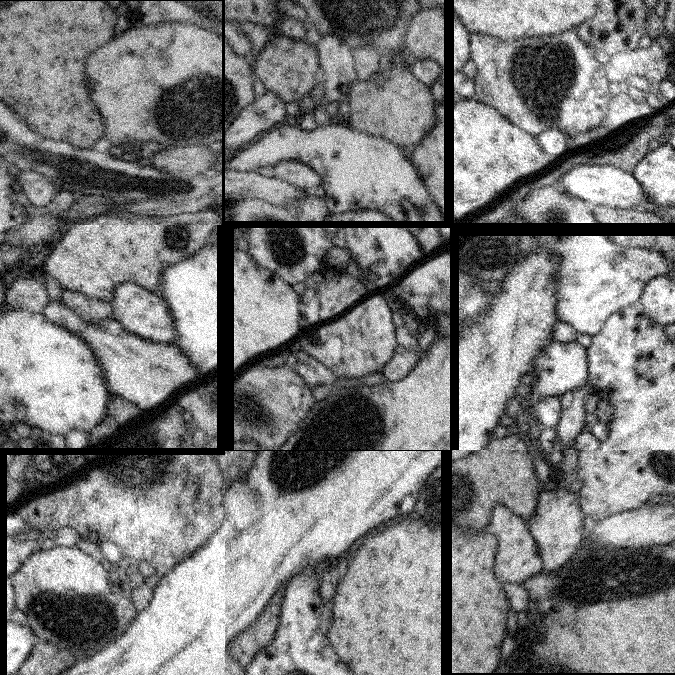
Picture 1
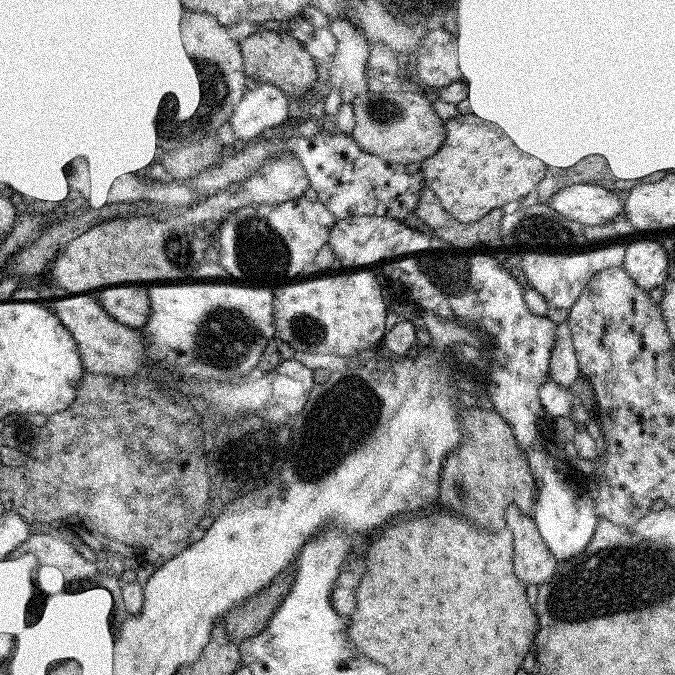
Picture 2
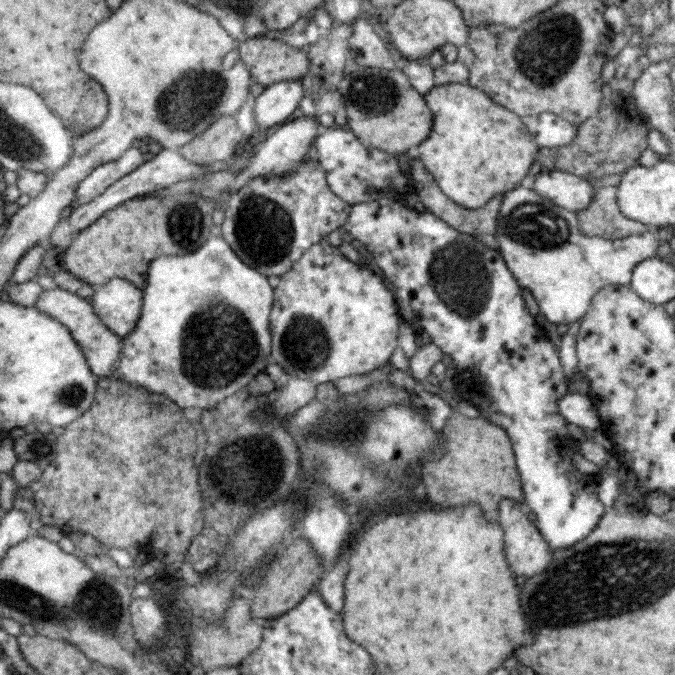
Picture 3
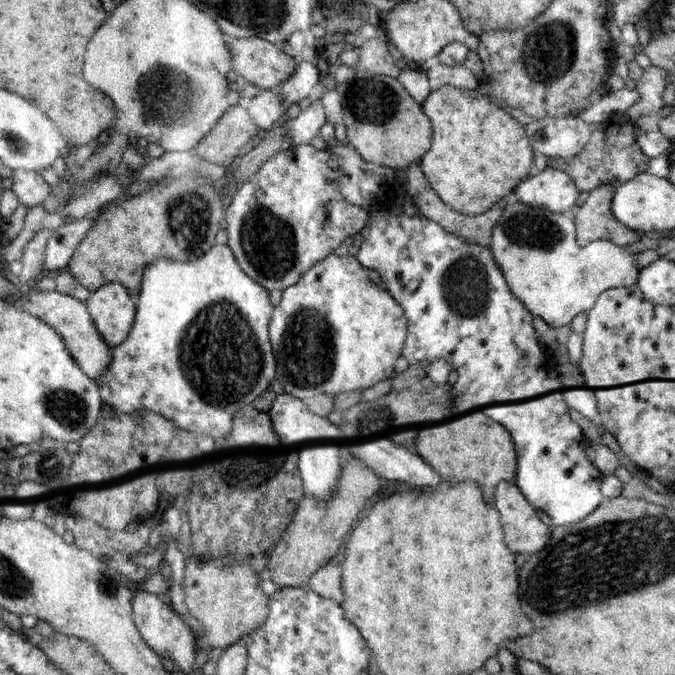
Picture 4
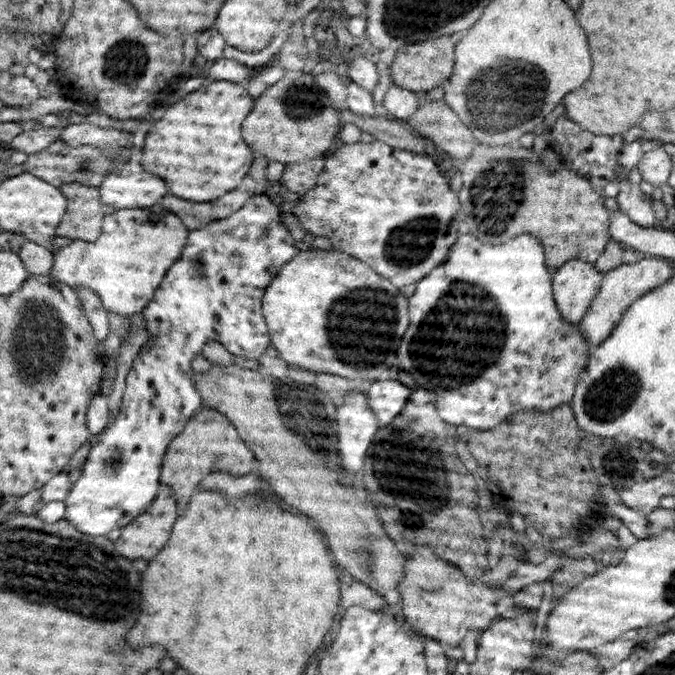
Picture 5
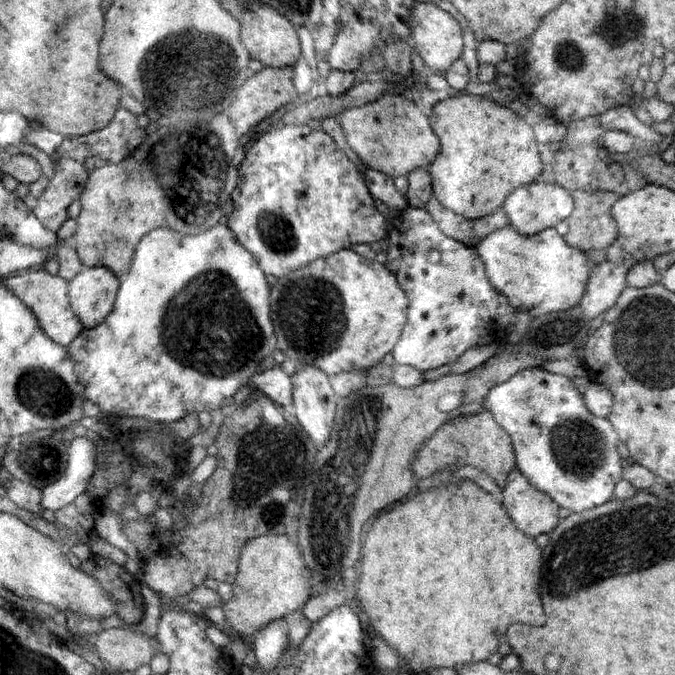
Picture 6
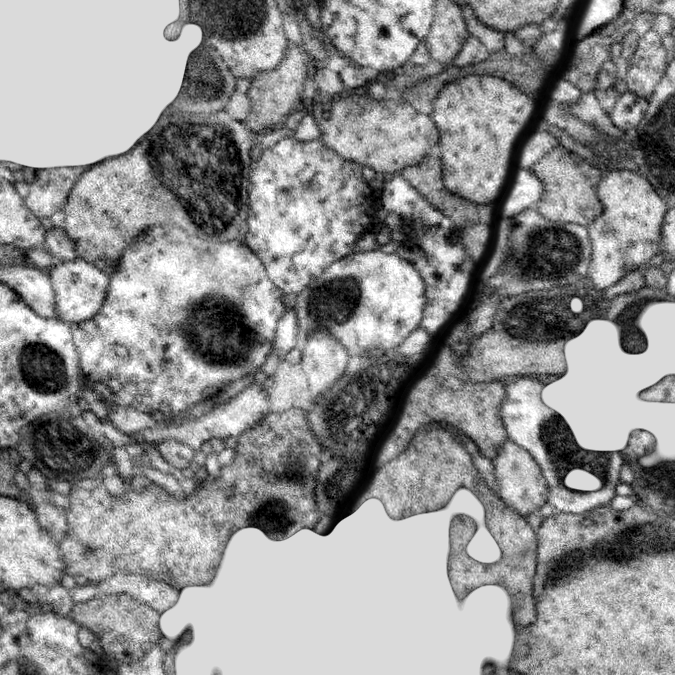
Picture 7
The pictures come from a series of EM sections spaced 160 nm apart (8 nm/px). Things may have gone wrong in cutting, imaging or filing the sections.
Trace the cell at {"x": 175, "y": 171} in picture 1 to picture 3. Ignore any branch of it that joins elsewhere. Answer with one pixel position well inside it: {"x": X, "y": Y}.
{"x": 219, "y": 142}

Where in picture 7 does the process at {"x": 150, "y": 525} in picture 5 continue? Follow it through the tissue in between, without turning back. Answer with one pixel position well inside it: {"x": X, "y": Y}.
{"x": 519, "y": 474}

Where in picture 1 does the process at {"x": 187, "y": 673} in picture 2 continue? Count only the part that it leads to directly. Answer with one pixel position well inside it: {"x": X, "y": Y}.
{"x": 230, "y": 674}

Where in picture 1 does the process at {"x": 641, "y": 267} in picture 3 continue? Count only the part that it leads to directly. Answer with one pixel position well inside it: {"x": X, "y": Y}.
{"x": 664, "y": 301}

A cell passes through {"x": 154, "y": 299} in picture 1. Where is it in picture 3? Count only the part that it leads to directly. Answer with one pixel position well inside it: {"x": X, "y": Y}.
{"x": 118, "y": 303}

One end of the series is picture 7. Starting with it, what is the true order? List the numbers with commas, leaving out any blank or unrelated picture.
7, 6, 5, 4, 3, 2, 1

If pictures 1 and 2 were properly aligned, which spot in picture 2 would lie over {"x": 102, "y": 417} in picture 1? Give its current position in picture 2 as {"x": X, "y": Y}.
{"x": 84, "y": 395}

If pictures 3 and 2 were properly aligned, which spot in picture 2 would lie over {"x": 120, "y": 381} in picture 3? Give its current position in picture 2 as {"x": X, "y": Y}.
{"x": 112, "y": 370}

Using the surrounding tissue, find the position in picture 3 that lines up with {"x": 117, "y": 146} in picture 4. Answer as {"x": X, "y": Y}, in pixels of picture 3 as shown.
{"x": 116, "y": 141}

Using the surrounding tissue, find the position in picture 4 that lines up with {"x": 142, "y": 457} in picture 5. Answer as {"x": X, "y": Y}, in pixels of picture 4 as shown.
{"x": 534, "y": 439}

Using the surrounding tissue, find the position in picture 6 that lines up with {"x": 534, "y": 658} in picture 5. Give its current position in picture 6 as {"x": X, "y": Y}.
{"x": 148, "y": 647}

